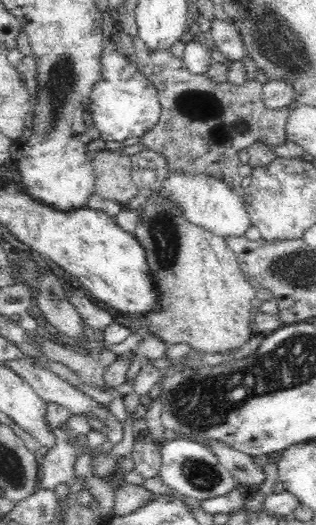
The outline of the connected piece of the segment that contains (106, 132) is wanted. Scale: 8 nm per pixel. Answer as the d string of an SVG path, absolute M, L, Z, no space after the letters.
M112 40L104 41L100 55L100 77L92 87L88 103L92 125L100 131L101 139L105 142L122 142L128 137L141 137L158 123L162 113L156 86L138 70L135 63L129 61L116 48Z

